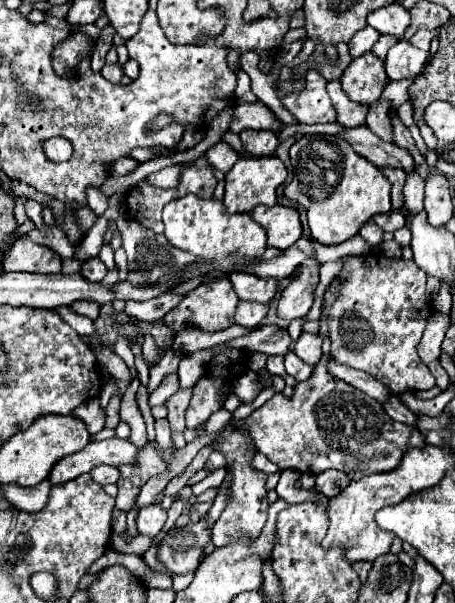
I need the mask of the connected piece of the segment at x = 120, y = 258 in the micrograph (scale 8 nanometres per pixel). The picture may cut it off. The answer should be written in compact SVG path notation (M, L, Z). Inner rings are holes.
M121 247L114 252L114 260L119 267L119 276L116 282L121 282L127 279L128 275L128 262L125 250Z

